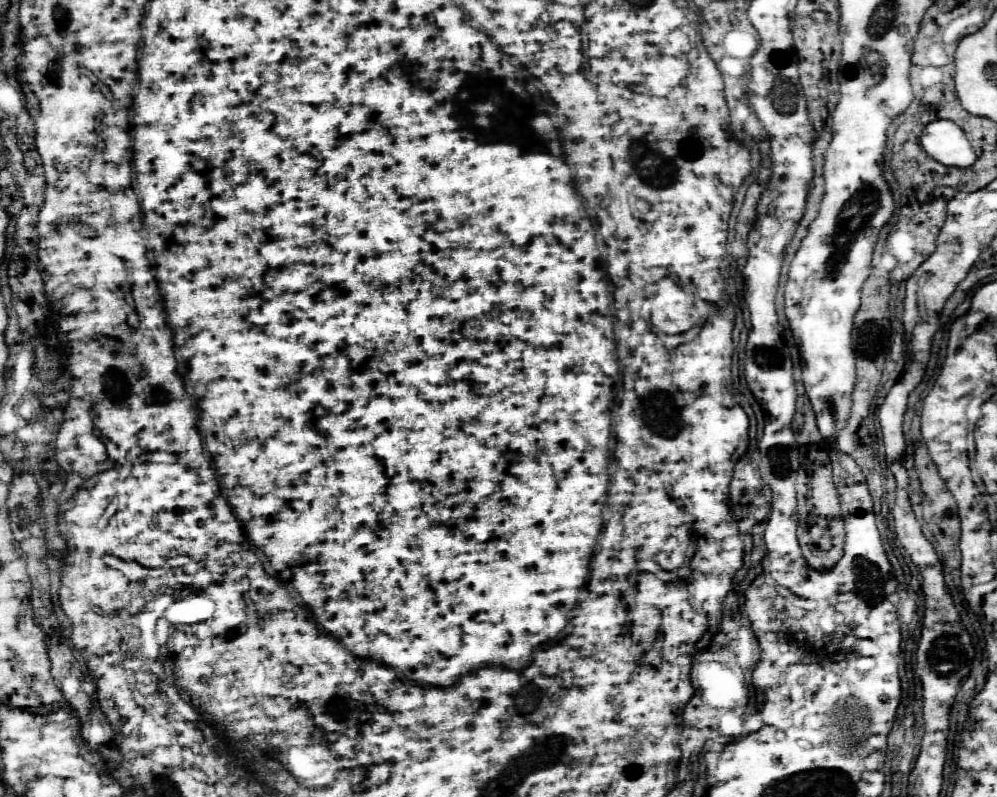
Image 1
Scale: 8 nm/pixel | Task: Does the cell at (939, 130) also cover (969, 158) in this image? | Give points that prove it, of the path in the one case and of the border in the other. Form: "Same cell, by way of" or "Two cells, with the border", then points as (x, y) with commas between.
Same cell, by way of (953, 146)

